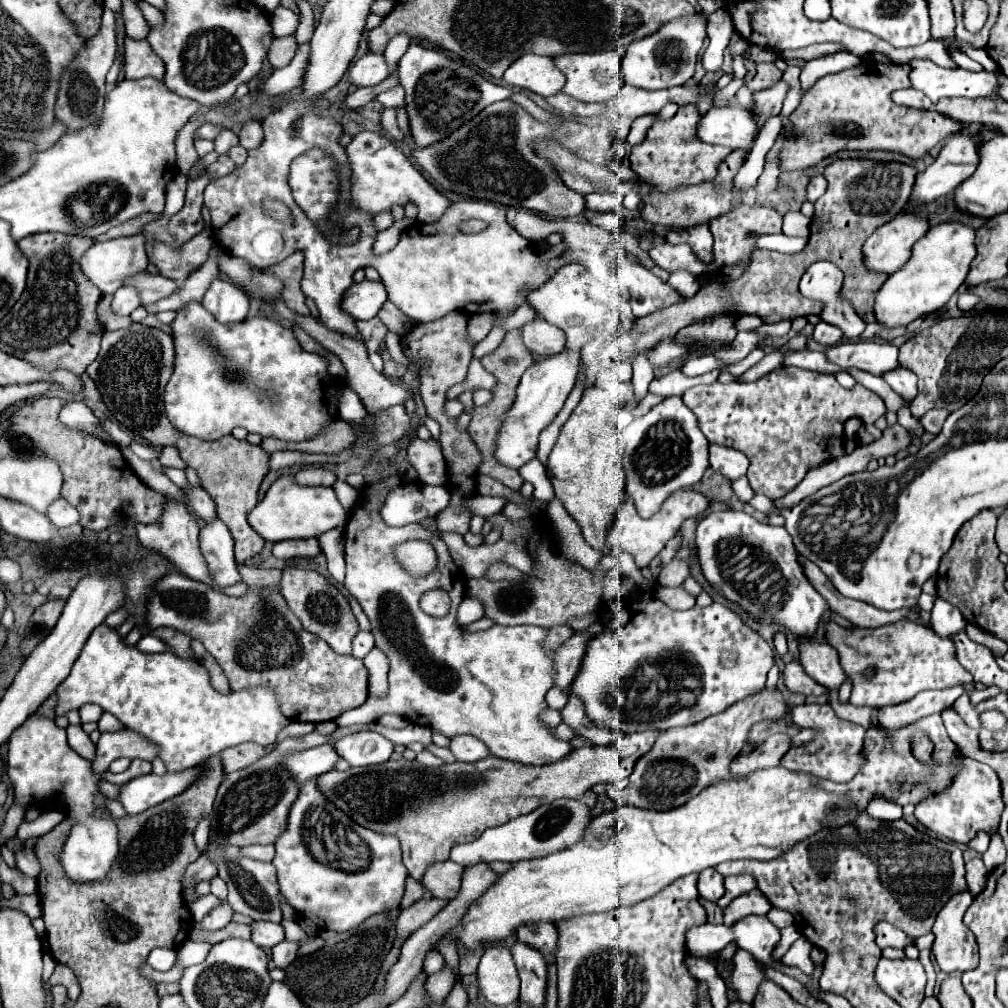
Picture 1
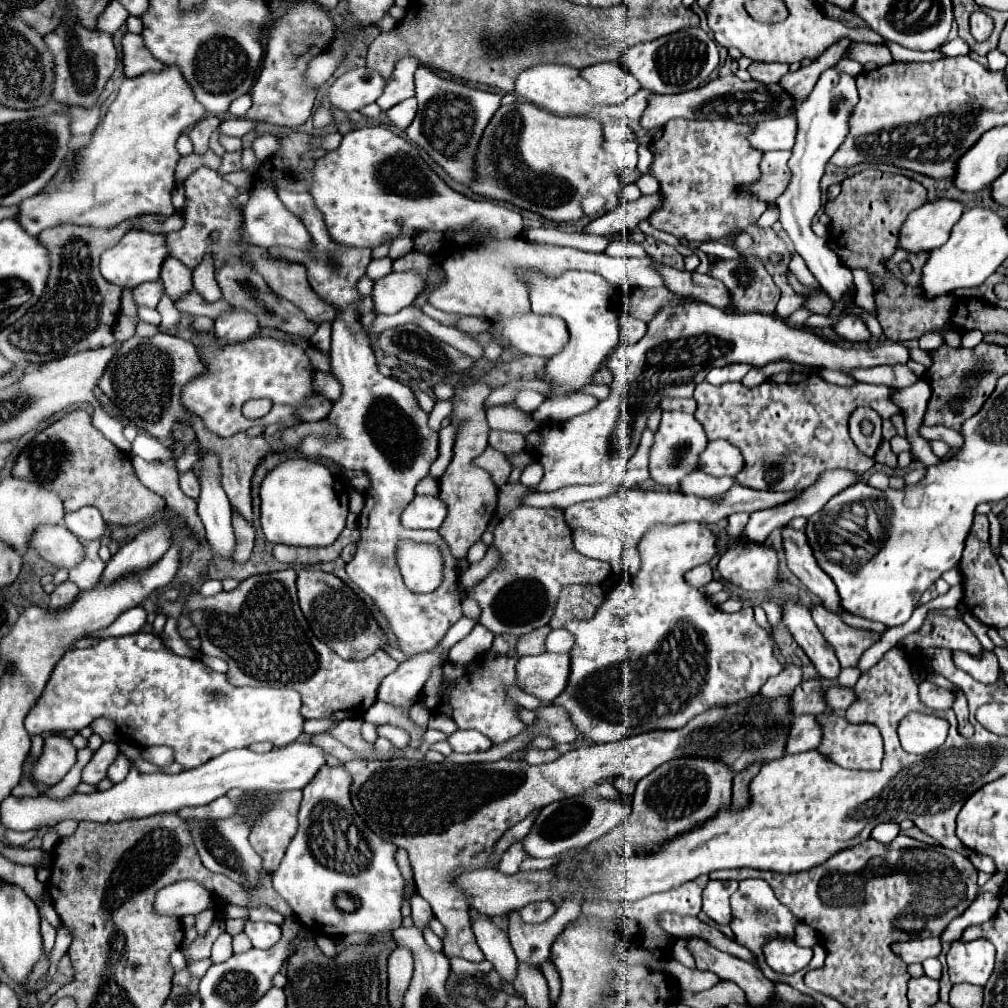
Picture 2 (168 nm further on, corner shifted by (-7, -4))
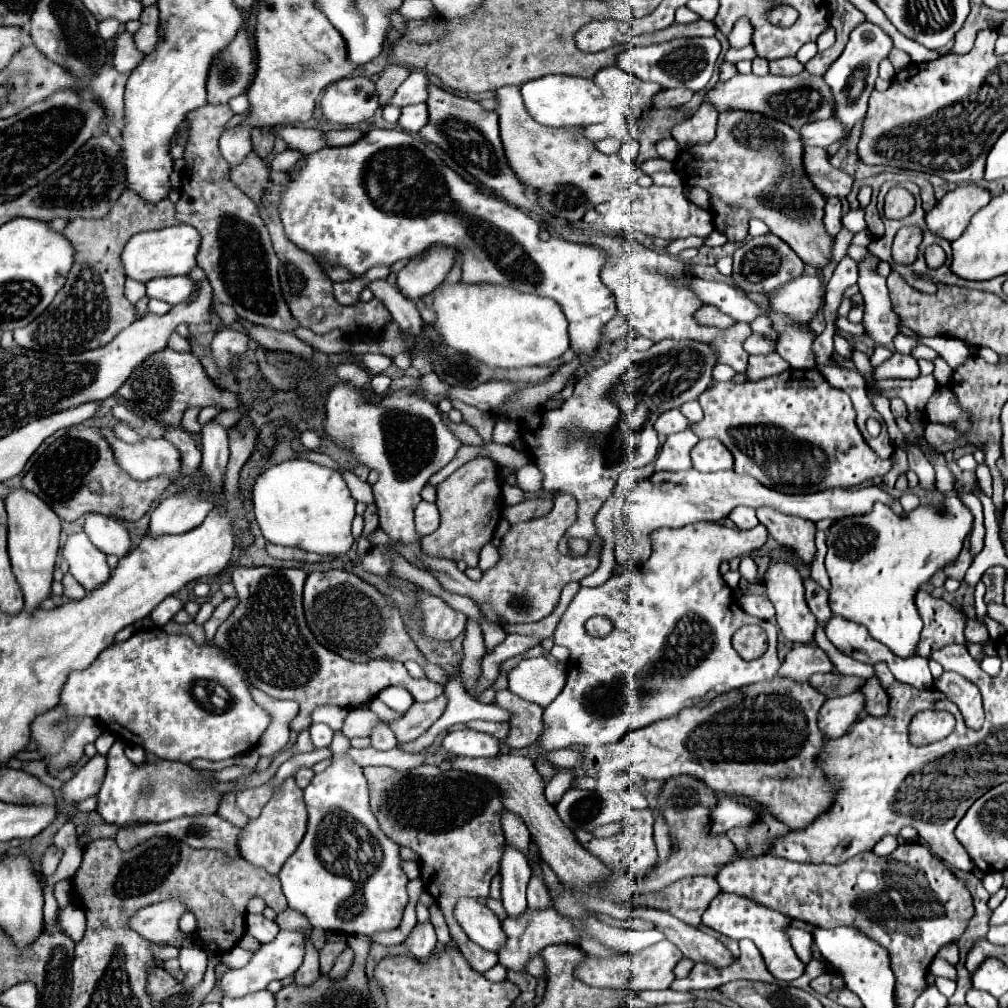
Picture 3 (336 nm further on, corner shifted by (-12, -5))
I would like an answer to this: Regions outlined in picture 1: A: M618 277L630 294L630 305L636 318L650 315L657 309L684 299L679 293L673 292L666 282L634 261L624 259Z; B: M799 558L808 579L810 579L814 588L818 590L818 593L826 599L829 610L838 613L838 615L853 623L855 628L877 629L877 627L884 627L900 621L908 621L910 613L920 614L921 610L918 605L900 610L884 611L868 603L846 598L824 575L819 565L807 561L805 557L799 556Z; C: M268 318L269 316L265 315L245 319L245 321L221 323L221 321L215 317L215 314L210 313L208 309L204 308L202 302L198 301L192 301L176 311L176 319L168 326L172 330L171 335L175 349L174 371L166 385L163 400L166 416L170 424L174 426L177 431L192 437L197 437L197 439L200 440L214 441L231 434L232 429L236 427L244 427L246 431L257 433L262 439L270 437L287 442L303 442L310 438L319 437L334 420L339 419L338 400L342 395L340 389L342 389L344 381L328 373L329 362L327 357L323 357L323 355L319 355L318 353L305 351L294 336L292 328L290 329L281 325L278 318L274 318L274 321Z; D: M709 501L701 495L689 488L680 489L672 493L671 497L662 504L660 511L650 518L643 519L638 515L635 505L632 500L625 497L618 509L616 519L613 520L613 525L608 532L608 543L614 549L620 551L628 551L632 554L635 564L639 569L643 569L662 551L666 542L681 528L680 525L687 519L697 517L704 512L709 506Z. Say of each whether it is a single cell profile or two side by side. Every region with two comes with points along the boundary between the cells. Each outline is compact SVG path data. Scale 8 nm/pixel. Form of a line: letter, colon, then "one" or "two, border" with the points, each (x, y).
A: one
B: one
C: one
D: one

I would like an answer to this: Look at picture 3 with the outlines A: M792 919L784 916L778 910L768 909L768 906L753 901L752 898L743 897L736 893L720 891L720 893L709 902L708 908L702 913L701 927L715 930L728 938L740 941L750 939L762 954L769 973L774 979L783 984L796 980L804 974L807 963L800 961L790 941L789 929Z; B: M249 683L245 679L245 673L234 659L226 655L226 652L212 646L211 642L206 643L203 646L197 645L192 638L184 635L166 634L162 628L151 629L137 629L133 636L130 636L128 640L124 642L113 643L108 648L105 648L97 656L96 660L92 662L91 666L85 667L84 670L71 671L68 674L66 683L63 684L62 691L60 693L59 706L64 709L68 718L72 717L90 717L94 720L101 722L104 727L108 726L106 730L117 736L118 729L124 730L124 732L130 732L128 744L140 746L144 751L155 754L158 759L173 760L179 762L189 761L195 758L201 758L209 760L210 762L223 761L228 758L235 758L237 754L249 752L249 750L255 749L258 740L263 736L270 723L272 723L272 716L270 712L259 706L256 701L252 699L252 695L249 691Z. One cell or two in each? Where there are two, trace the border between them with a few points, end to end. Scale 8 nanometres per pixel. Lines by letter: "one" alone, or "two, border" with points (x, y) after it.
A: one
B: one

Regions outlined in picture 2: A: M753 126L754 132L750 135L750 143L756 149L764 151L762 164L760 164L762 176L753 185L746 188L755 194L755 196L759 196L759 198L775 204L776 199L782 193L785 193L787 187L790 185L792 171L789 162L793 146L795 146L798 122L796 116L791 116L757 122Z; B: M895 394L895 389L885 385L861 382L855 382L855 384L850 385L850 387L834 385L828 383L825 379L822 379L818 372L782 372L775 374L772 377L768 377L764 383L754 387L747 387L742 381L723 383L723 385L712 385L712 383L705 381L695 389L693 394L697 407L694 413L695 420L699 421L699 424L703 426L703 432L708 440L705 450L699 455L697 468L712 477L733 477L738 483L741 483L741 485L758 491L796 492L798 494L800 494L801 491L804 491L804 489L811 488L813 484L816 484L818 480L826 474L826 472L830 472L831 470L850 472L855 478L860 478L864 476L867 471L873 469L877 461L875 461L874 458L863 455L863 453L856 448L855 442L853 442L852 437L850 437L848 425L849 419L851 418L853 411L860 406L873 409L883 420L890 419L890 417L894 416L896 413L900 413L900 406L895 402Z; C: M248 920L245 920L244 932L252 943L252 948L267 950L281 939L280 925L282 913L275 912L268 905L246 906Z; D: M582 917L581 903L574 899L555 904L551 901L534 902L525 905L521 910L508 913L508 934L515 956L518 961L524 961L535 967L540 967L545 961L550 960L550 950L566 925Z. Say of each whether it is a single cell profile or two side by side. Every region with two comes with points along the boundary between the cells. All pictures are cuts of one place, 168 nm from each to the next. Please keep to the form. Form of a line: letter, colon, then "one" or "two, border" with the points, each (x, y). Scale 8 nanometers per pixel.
A: two, border (791, 150), (767, 149), (764, 152)
B: two, border (708, 440), (718, 438), (726, 440), (741, 454), (743, 463), (735, 478)
C: two, border (248, 920), (266, 921), (279, 925)
D: two, border (557, 905), (556, 910), (545, 921), (539, 923), (525, 921), (519, 914), (520, 910)

